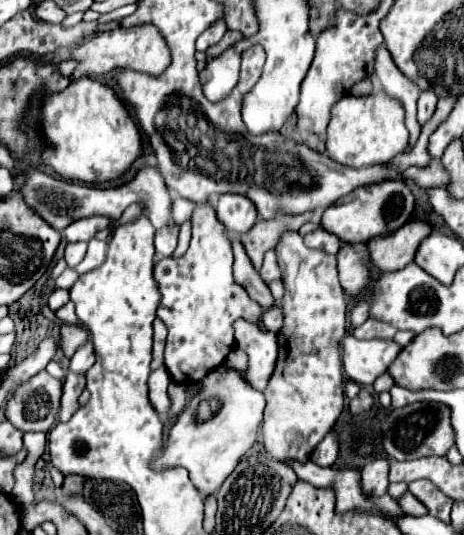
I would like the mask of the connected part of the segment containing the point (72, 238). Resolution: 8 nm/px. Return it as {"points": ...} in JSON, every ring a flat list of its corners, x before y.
{"points":[[83,218,79,222,73,222,63,230,67,242,89,242,97,232,109,226,109,218]]}

